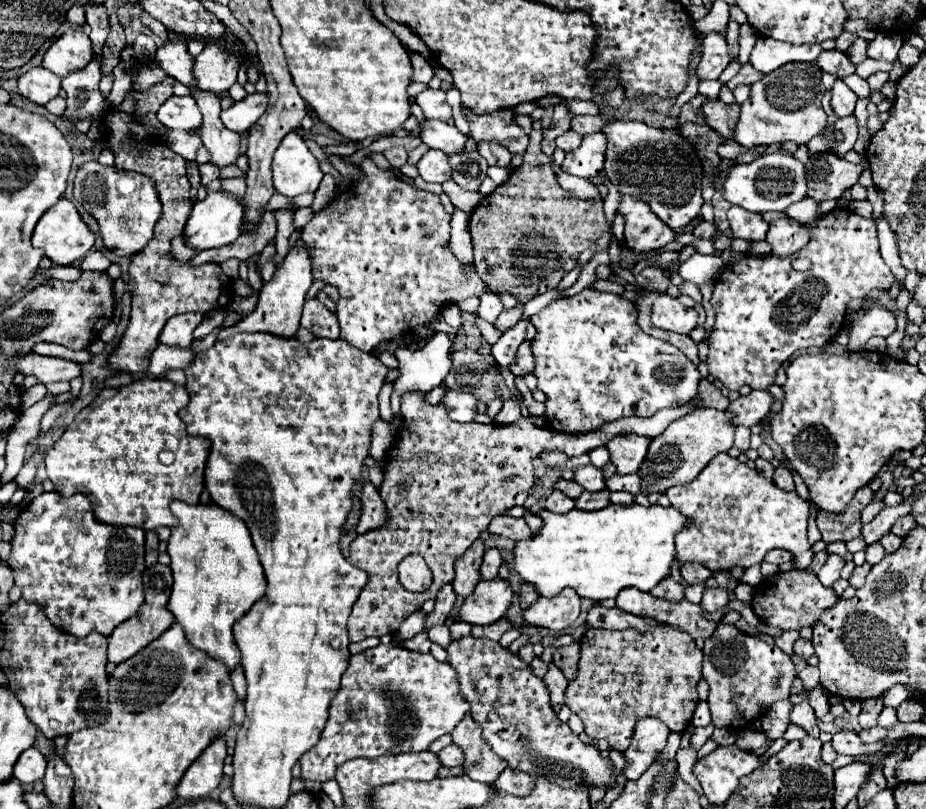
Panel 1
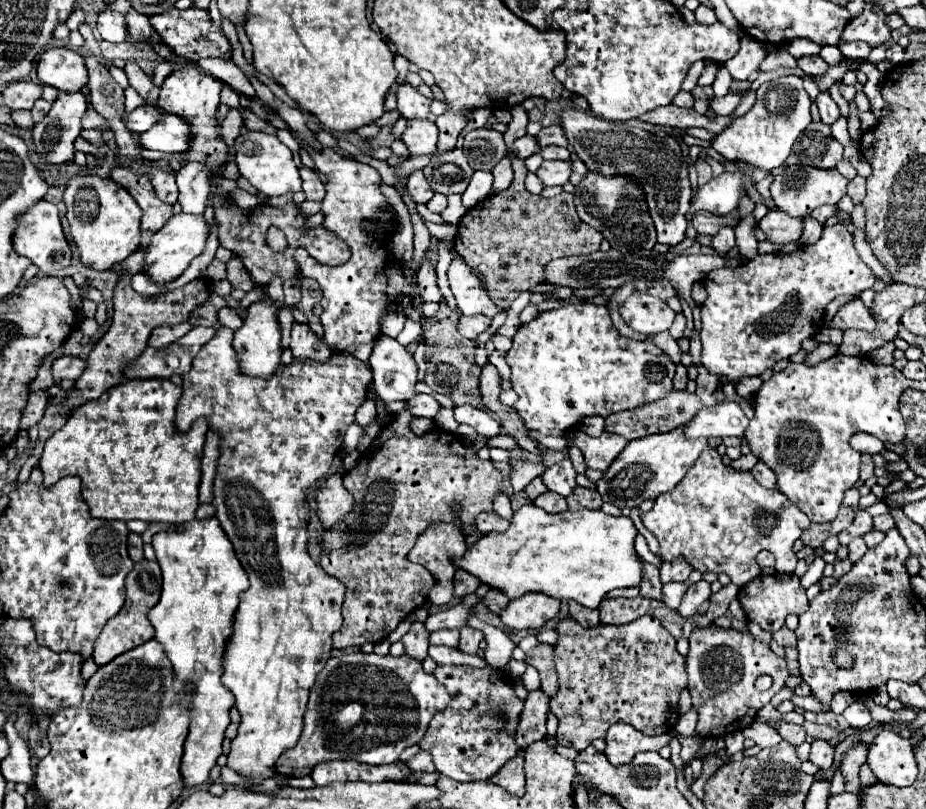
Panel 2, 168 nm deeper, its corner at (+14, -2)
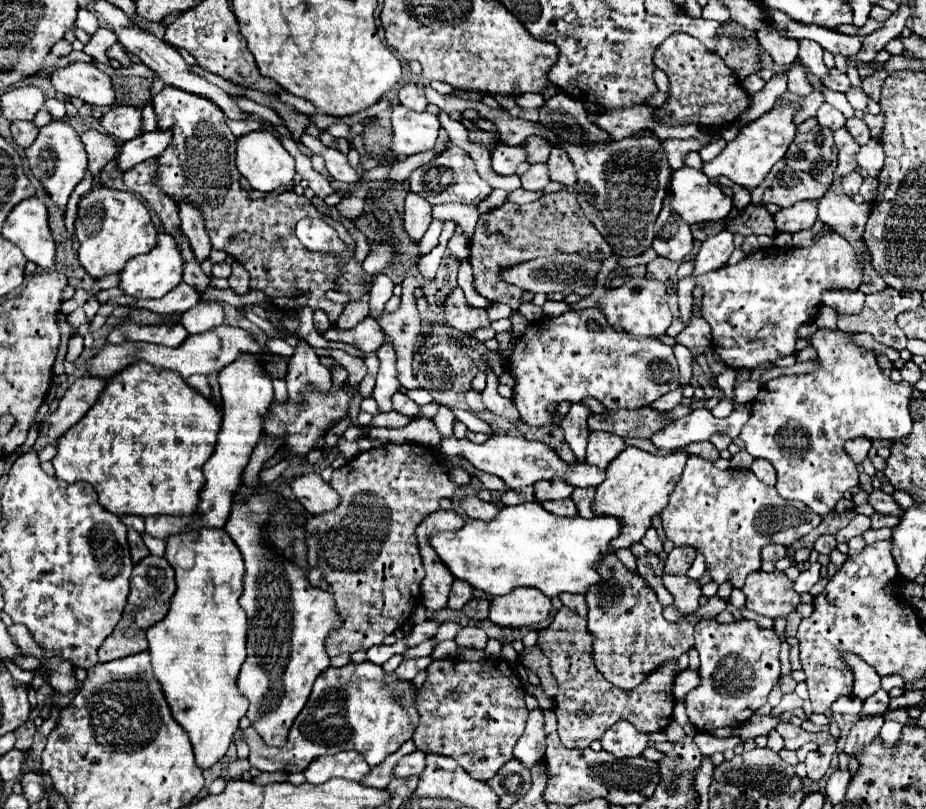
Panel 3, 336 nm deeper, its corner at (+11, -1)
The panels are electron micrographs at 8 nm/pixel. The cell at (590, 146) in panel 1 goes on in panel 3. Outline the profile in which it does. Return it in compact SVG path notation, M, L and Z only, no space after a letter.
M545 163L531 165L529 171L521 175L521 187L527 191L543 191L547 183L549 183L549 171Z

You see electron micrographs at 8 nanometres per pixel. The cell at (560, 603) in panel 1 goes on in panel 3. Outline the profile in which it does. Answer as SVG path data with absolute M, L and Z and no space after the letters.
M517 587L509 595L491 597L489 619L501 627L533 625L549 617L551 599L539 589Z

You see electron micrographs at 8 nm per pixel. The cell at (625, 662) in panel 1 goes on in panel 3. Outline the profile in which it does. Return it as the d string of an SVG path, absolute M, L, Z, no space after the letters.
M561 607L551 625L539 631L537 637L537 647L545 653L545 657L549 657L551 673L557 681L555 715L561 743L569 749L585 749L617 721L629 721L641 733L665 731L673 713L671 689L677 663L665 663L653 671L639 687L621 691L615 685L609 685L609 681L605 681L605 677L601 677L601 673L595 669L591 657L591 641L593 637L587 631L587 621L569 607Z

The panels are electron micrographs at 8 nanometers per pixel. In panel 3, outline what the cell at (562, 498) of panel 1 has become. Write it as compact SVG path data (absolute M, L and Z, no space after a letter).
M559 499L559 501L545 501L543 503L543 509L553 513L553 515L559 515L559 517L573 517L577 515L577 507L573 505L571 499Z

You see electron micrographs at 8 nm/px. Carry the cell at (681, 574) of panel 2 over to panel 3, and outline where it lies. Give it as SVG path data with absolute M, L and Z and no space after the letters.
M675 547L665 561L665 573L687 573L693 559L695 559L693 547Z

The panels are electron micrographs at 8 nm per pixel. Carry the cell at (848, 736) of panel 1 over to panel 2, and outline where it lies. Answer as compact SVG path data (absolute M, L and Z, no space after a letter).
M816 738L812 742L812 750L810 750L810 760L820 766L820 768L830 768L834 762L834 746L828 740Z

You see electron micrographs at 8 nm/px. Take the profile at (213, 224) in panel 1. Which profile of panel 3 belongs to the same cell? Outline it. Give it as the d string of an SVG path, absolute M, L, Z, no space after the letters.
M159 233L157 237L159 237L159 245L151 253L129 259L125 269L119 273L119 289L125 295L135 299L161 299L163 295L167 295L171 289L175 289L181 283L183 259L175 239L169 233Z

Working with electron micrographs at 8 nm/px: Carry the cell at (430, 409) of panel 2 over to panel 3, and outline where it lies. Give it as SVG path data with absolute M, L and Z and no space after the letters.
M395 393L391 403L393 403L393 411L397 411L397 413L401 413L401 415L415 417L415 415L419 413L419 405L413 403L413 401L411 401L407 395L403 395L403 393Z

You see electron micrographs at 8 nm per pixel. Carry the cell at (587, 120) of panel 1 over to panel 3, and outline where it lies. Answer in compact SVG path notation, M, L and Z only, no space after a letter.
M533 135L533 137L527 137L521 147L527 151L527 161L529 163L547 163L547 157L551 153L551 145L547 145L541 137Z

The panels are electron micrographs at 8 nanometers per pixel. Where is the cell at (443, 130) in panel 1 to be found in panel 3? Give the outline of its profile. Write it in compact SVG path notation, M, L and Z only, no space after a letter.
M403 105L393 107L391 123L395 133L393 145L391 145L391 151L393 151L391 157L413 155L413 153L433 149L441 127L437 115L431 115L429 111L417 113Z

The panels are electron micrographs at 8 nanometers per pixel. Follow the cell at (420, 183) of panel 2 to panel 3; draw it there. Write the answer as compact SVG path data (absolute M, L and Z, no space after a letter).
M409 193L405 199L405 211L403 211L403 229L409 235L409 239L413 243L419 243L429 223L431 223L431 205L423 197Z

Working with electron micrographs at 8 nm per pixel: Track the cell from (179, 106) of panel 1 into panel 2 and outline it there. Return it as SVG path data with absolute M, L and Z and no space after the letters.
M140 106L128 116L126 128L130 132L146 132L150 126L154 126L154 122L158 122L158 118L162 118L162 114L166 114L166 110L156 106Z

